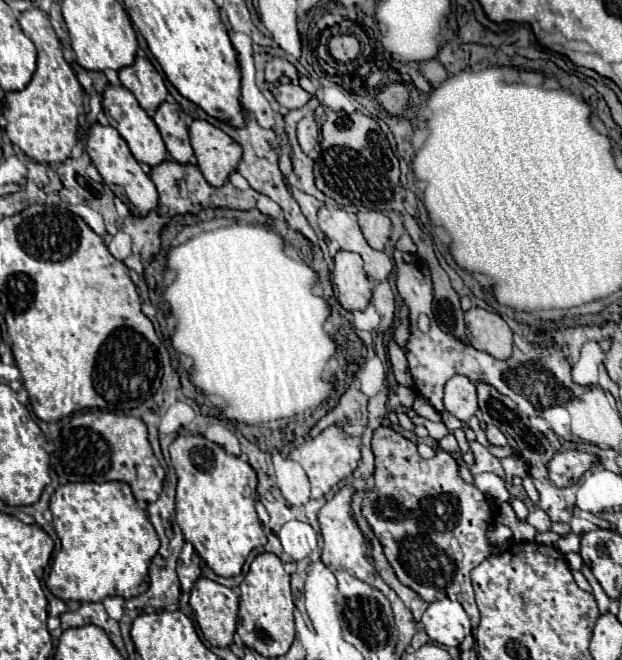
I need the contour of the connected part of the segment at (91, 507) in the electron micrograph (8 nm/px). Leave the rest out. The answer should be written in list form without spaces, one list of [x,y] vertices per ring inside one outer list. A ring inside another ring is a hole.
[[[67,483],[53,493],[49,509],[61,539],[61,551],[45,581],[55,597],[99,603],[105,597],[131,599],[149,589],[147,567],[159,549],[159,537],[127,483]]]

